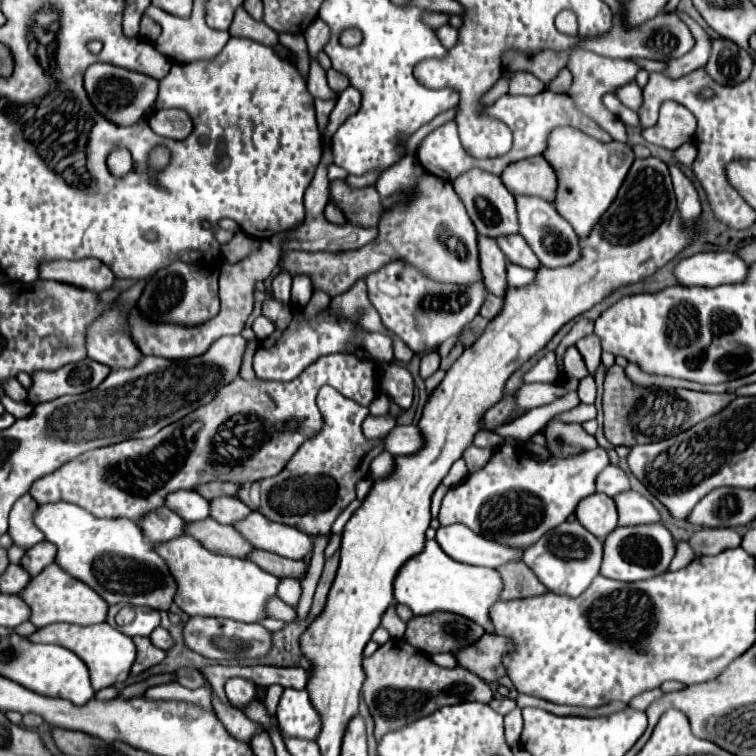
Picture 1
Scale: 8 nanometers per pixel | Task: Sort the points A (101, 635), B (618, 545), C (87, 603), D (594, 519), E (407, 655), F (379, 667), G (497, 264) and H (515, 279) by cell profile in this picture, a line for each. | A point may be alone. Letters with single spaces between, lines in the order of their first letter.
A
B
C
D
E F
G
H

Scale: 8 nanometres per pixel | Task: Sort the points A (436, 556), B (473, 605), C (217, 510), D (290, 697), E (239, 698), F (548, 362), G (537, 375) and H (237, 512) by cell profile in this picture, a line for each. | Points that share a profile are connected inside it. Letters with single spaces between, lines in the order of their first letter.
A B
C H
D
E
F G

